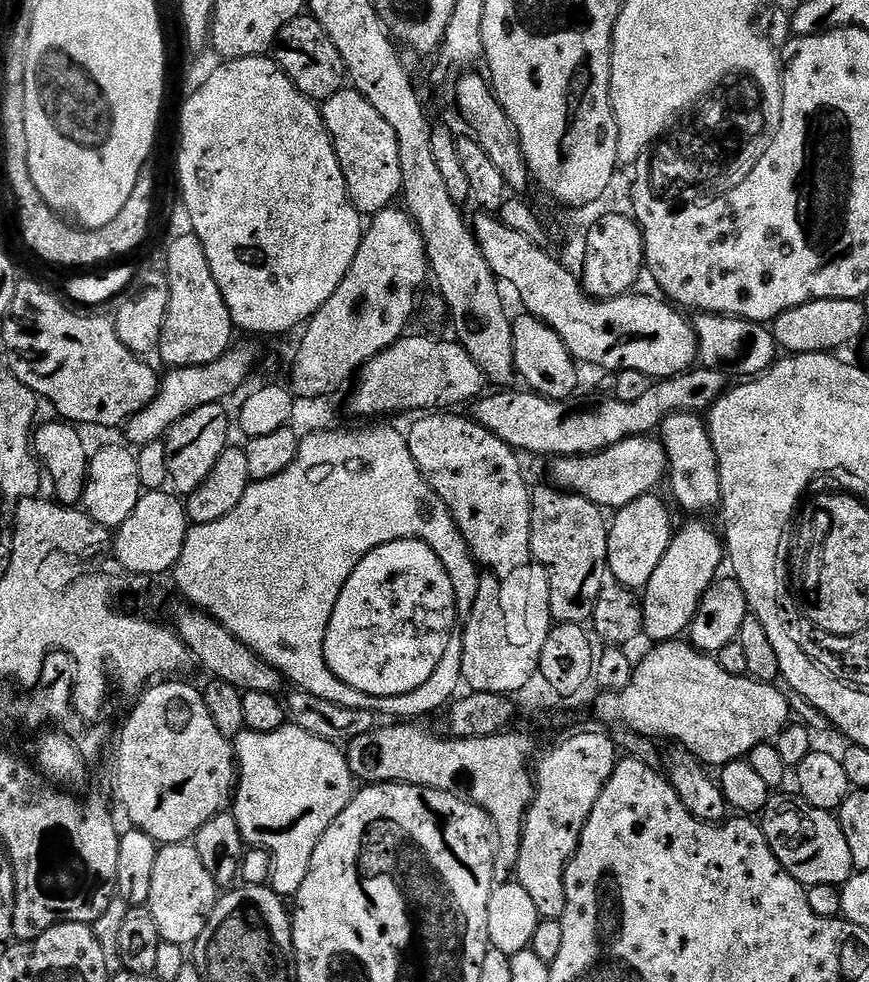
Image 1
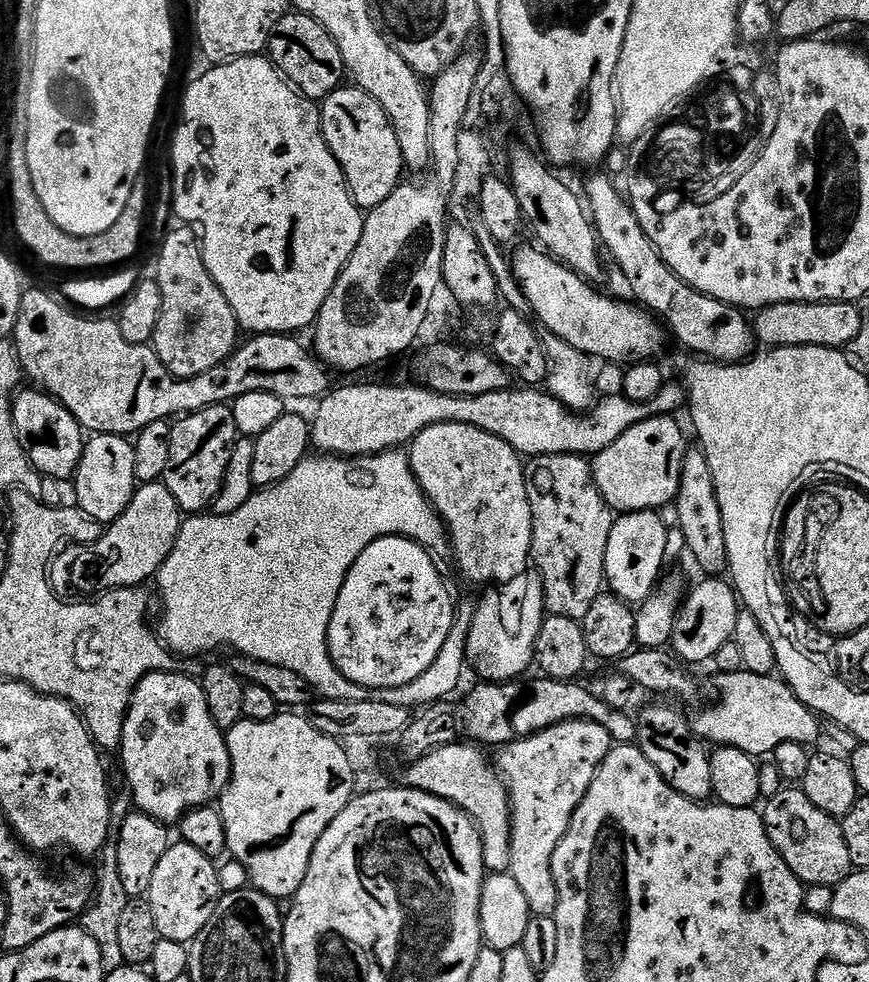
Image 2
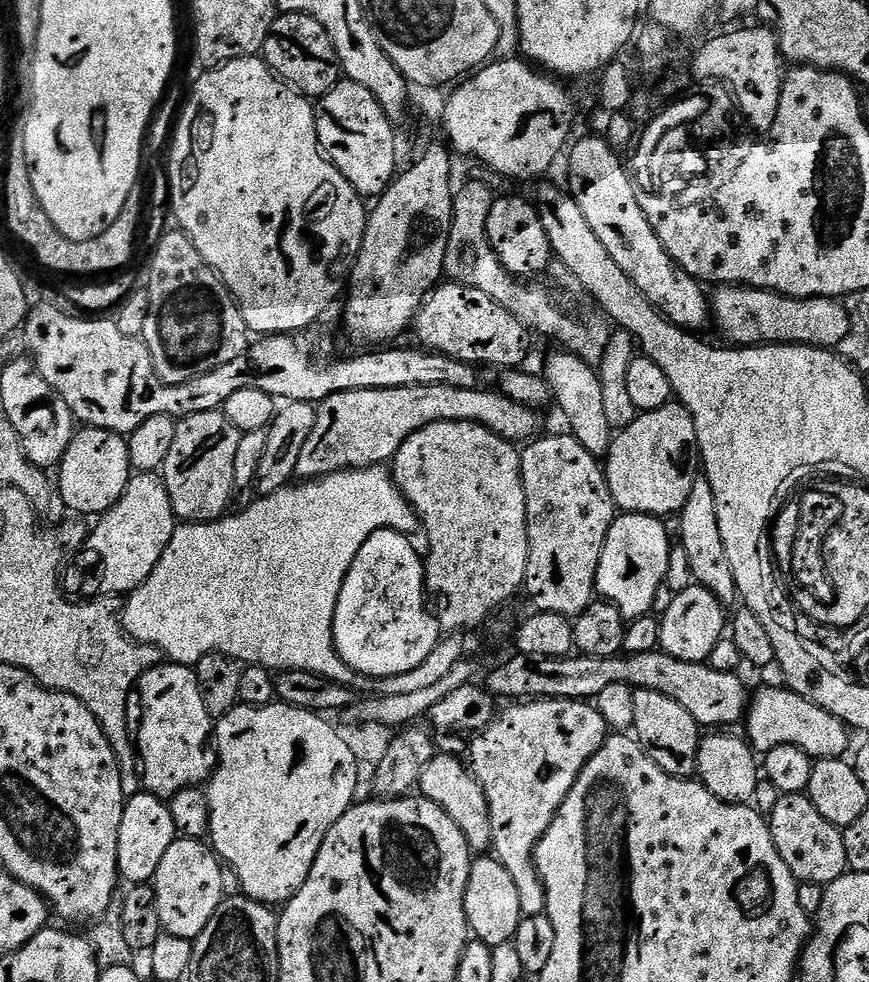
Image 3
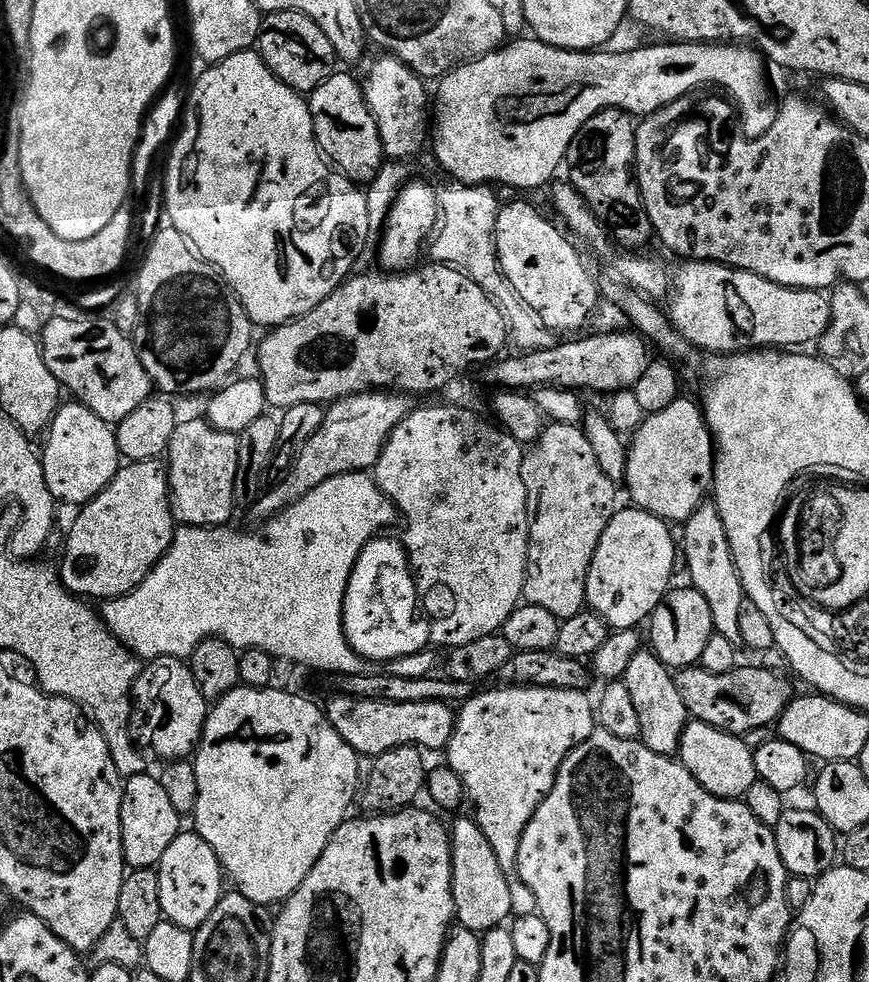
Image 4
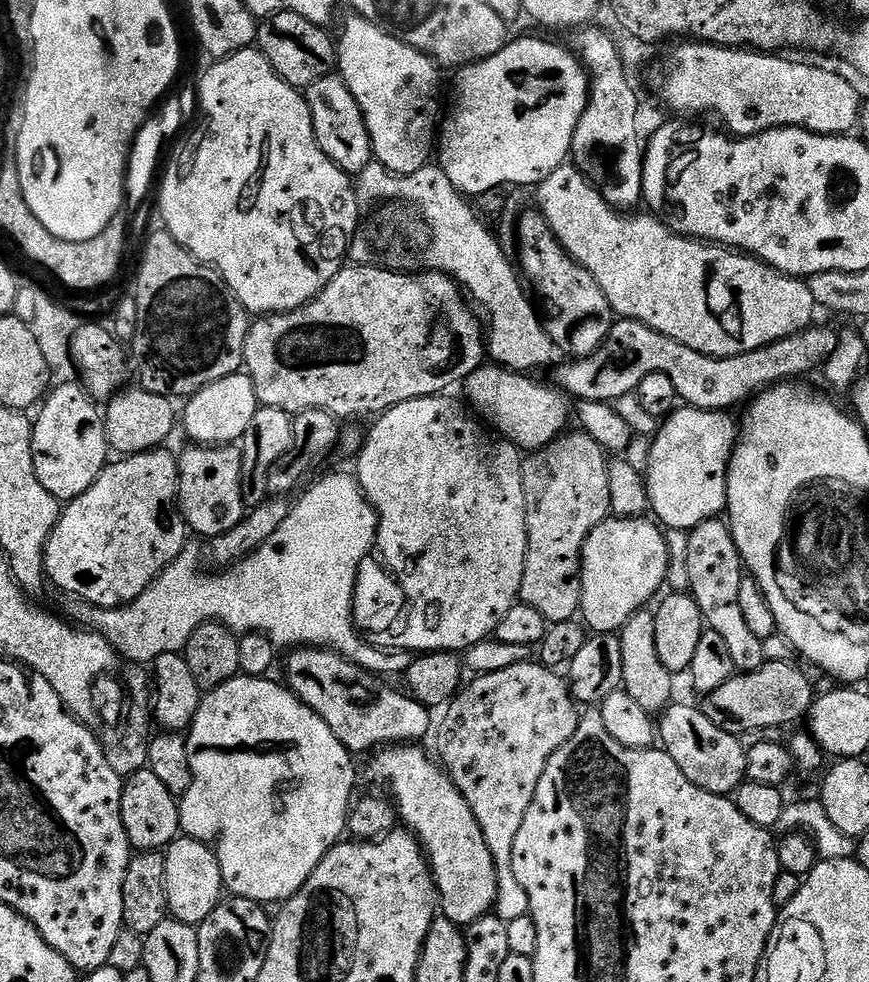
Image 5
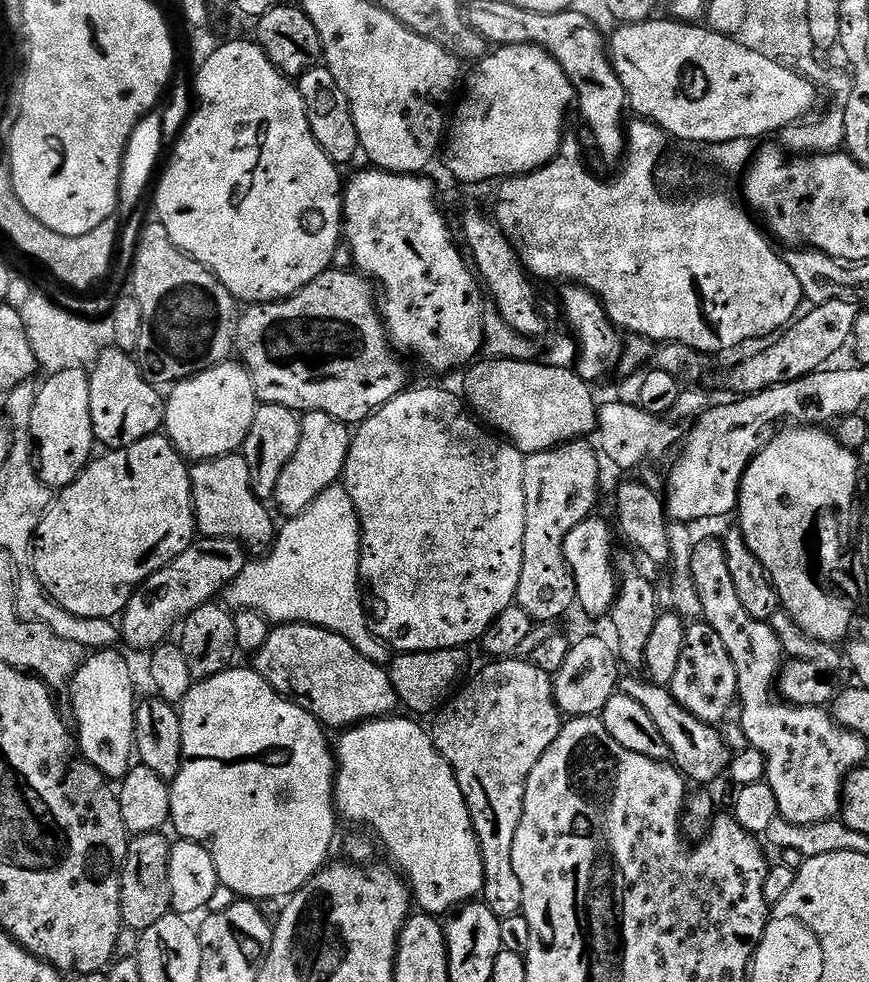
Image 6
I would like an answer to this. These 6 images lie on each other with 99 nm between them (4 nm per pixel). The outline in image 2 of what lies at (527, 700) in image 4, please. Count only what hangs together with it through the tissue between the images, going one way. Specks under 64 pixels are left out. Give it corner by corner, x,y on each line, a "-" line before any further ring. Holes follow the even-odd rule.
567,720
561,724
550,726
532,736
523,736
520,740
503,745
494,756
494,764
504,783
508,785
508,800
512,803
512,833
510,834
510,875
522,889
522,895
530,906
533,917
555,917
558,906
558,886
554,886
552,873
552,855
562,842
566,830
570,826
570,818
574,818
574,810
586,798
586,790
590,790
590,782
594,782
598,766
606,758
606,754
614,747
614,741
598,722
589,720

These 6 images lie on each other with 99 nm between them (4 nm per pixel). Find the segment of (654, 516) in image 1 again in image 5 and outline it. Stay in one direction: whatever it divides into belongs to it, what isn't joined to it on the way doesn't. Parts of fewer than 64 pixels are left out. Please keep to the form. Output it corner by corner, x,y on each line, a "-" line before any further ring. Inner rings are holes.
609,518
594,526
586,538
580,559
579,615
593,633
619,633
624,623
641,611
660,587
665,587
668,570
665,533
659,523
646,519

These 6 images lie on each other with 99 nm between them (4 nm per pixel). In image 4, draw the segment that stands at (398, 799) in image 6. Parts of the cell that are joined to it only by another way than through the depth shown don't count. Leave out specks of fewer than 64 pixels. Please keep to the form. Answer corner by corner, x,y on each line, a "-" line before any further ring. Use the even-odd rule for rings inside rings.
475,819
456,820
450,824
450,843
452,893
459,927
469,928
477,934
501,927
512,916
510,886
506,886
506,874
502,874
502,866
498,866
498,854
494,854
490,842
486,842
486,834
482,834

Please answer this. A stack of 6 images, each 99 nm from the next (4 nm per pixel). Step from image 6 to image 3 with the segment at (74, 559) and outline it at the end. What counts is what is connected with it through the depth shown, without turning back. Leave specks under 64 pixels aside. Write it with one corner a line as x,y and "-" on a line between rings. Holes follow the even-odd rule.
136,472
120,501
95,524
83,548
75,553
76,565
63,573
63,591
72,598
123,597
150,578
150,570
158,566
158,558
162,558
166,546
170,546
170,538
178,526
163,475

